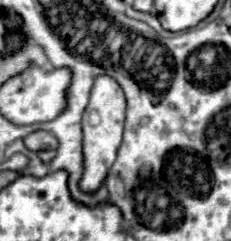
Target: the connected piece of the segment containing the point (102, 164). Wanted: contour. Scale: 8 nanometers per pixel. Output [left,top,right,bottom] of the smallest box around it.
[80,75,126,191]

